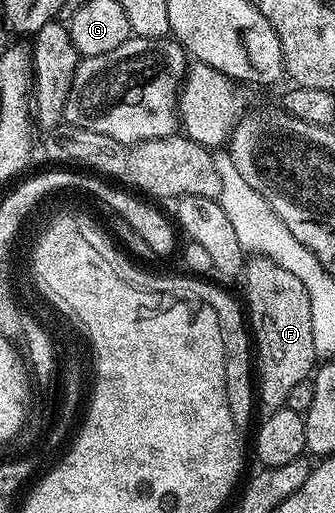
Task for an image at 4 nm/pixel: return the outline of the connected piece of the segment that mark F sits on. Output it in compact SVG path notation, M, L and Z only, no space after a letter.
M262 257L246 260L241 282L247 286L245 307L249 312L253 351L257 356L258 402L262 406L264 403L267 409L286 407L289 392L296 385L308 382L317 367L309 293L305 293L305 285L293 277L289 269L281 269L281 265Z

